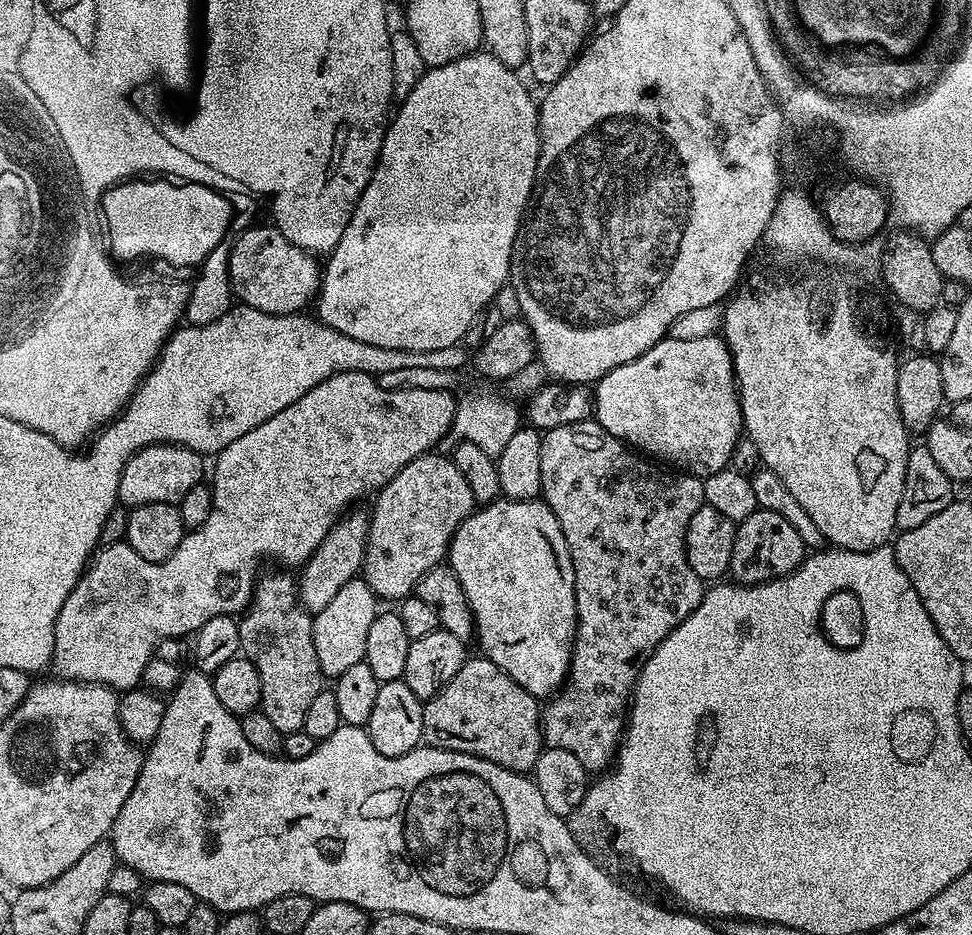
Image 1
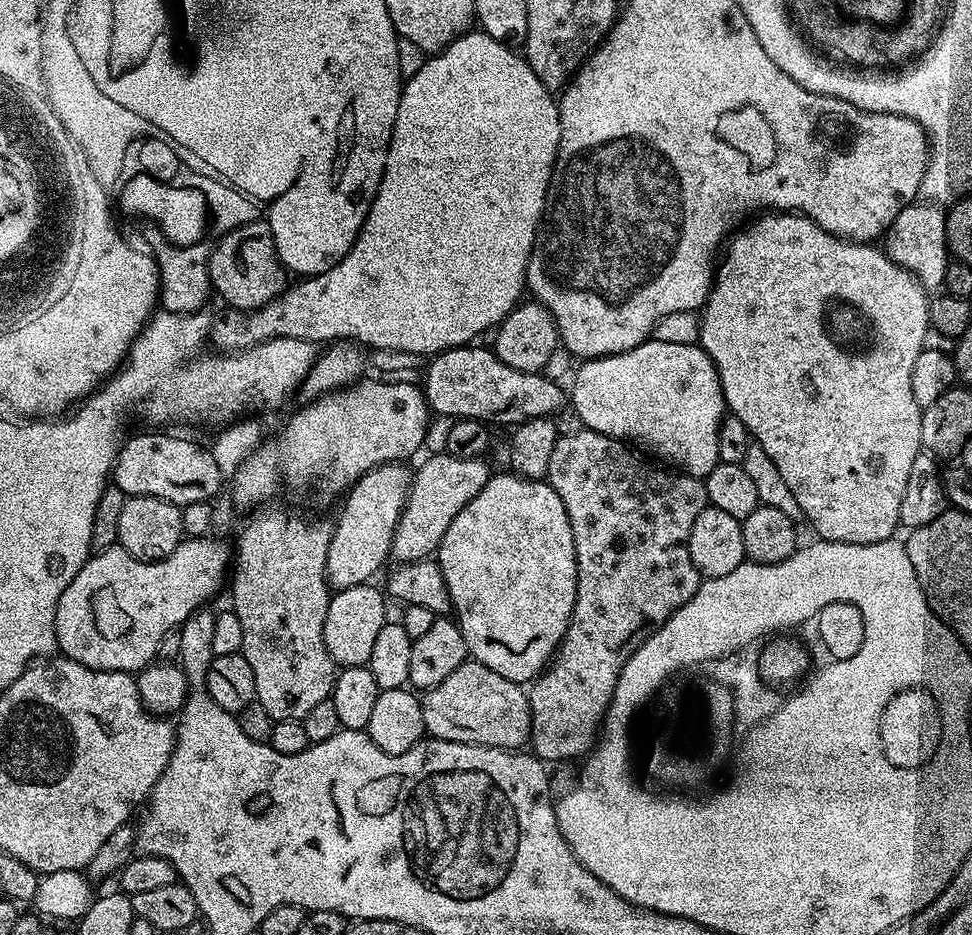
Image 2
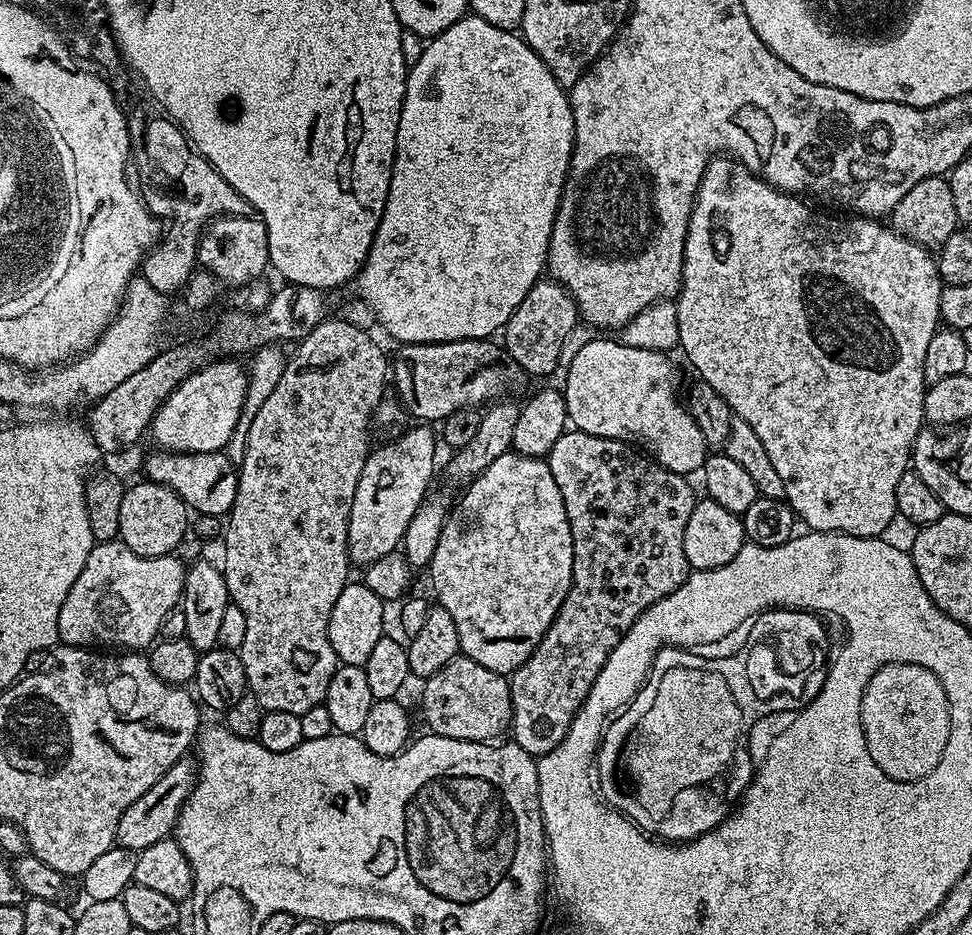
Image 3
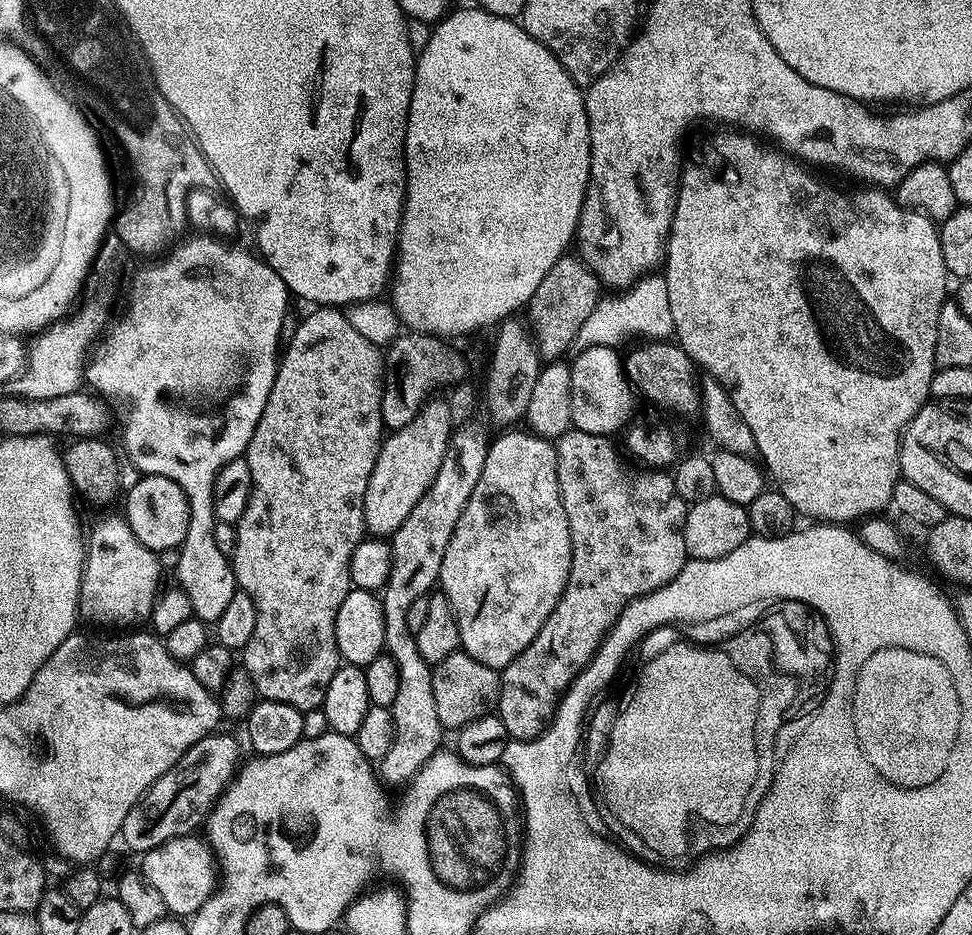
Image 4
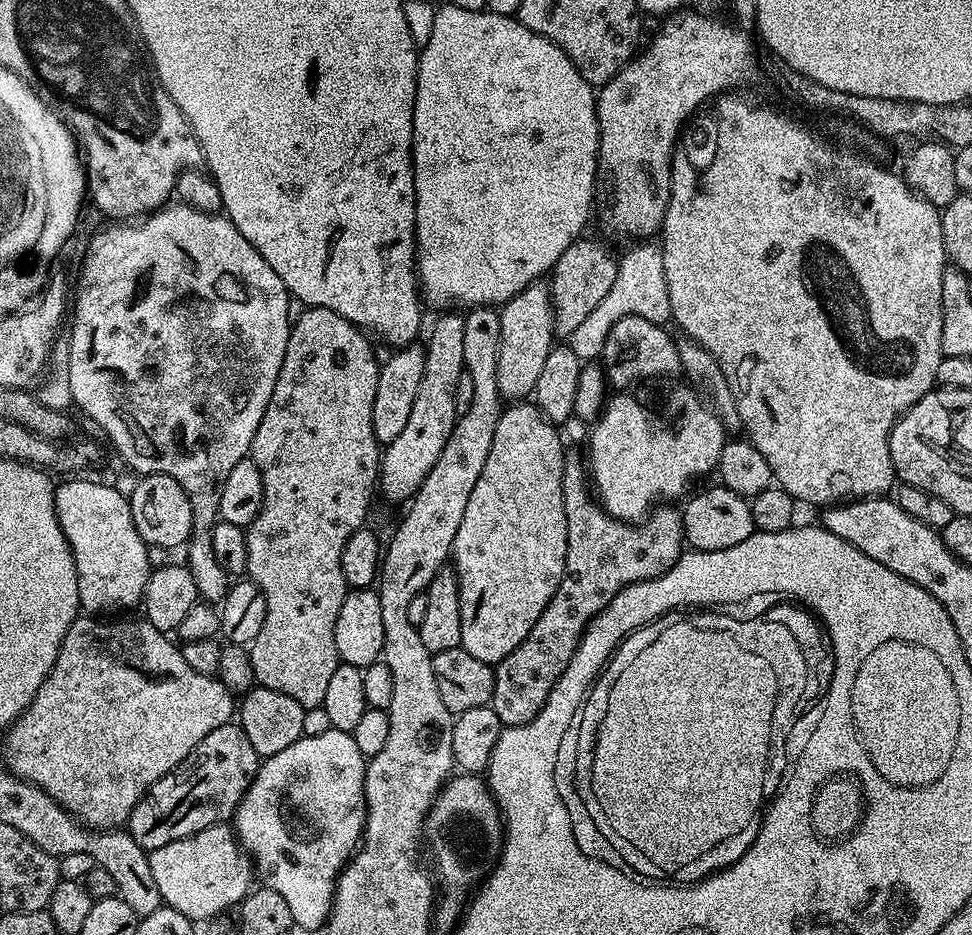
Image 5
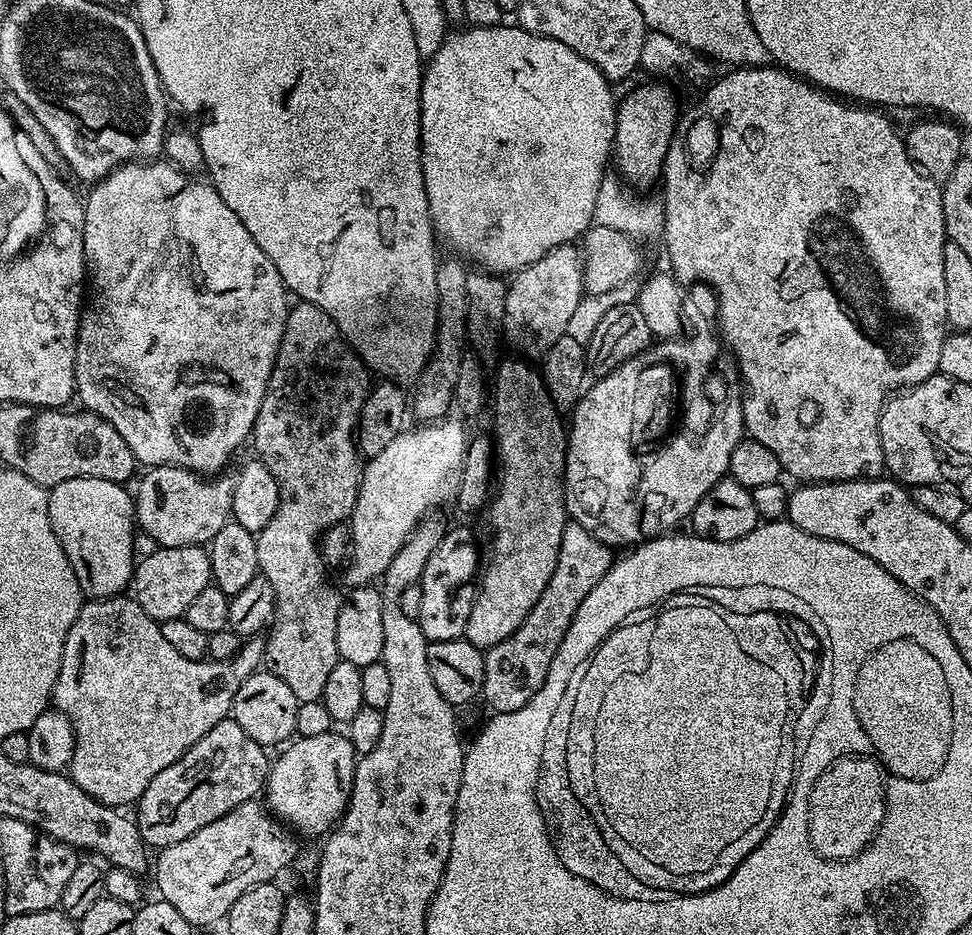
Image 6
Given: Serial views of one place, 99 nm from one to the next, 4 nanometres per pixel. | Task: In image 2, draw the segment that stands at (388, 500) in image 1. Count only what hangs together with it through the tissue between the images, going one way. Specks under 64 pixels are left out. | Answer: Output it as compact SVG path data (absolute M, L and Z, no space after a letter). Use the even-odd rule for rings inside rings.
M443 454L429 455L427 459L428 461L420 469L415 469L412 482L408 486L404 512L400 515L400 521L394 530L390 556L393 561L402 564L409 564L412 560L427 560L439 549L446 529L450 526L450 522L454 522L458 510L462 510L462 506L466 506L466 502L470 502L470 498L474 498L478 490L482 490L482 486L486 486L490 475L487 459L484 458L463 460L457 456Z

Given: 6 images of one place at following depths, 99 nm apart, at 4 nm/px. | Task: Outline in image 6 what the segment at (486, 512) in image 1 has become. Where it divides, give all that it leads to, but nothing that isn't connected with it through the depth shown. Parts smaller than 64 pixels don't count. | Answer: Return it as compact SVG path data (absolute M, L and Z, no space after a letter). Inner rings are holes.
M501 359L500 369L496 372L494 460L499 468L494 491L486 504L488 524L492 527L492 557L489 558L485 568L483 565L466 633L466 639L481 650L493 648L498 642L510 638L518 630L518 626L526 622L526 614L534 610L534 602L542 598L542 590L546 590L546 582L550 582L550 574L554 574L558 550L562 546L564 526L570 520L564 510L566 424L565 421L564 424L560 421L561 413L548 397L543 375L537 369L535 372L528 365L531 363L527 359L519 359L504 361Z

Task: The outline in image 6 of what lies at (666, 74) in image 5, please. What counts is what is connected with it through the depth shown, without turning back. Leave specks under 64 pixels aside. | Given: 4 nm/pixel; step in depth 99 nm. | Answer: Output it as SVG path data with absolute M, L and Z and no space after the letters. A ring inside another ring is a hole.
M644 84L616 105L616 133L612 143L614 168L633 189L648 190L661 179L666 150L676 133L676 96L664 84Z

